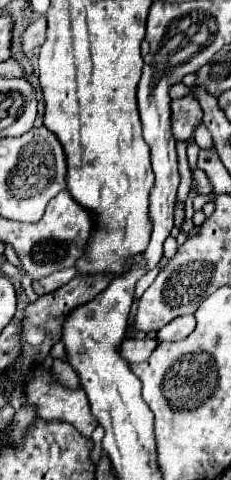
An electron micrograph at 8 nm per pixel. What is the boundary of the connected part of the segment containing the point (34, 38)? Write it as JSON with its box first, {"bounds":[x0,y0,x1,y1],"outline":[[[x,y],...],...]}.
{"bounds":[24,18,46,54],"outline":[[[38,18],[36,22],[32,22],[26,32],[24,32],[24,54],[34,54],[36,50],[40,50],[40,44],[44,44],[46,40],[46,18]]]}

